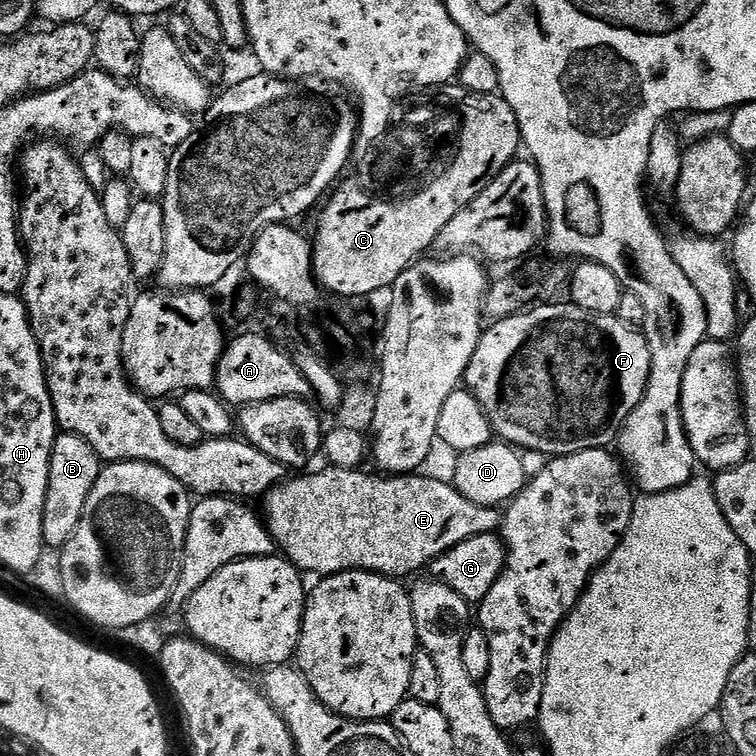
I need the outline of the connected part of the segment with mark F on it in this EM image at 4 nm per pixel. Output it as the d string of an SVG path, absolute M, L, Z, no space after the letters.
M571 302L543 304L485 327L464 375L467 391L488 415L493 433L513 446L541 451L549 458L591 448L608 448L644 397L652 369L648 339L637 325L622 322L615 314L594 314Z

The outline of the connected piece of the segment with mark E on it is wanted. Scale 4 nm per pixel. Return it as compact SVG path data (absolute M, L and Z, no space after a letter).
M324 466L321 472L312 472L309 476L296 476L285 479L283 482L276 484L264 497L264 512L262 508L262 519L268 526L268 532L271 533L272 539L276 541L279 551L287 558L289 562L295 564L301 573L317 572L317 577L323 578L333 576L339 572L376 572L379 576L390 576L393 578L405 578L411 572L420 572L427 569L436 561L439 556L446 554L458 542L466 542L466 538L474 538L478 534L490 534L496 532L502 524L502 512L499 507L491 508L490 506L478 506L470 502L455 486L455 483L444 480L435 480L432 476L420 476L424 474L375 474L371 476L365 470L353 470L350 468L333 468Z

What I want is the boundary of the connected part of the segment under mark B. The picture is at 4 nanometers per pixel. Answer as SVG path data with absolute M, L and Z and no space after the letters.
M69 432L57 435L50 454L50 478L42 514L42 534L49 549L62 549L74 538L74 530L78 530L78 522L82 522L82 510L86 510L86 498L90 498L90 490L94 490L94 482L98 482L101 467L101 458L90 442Z

